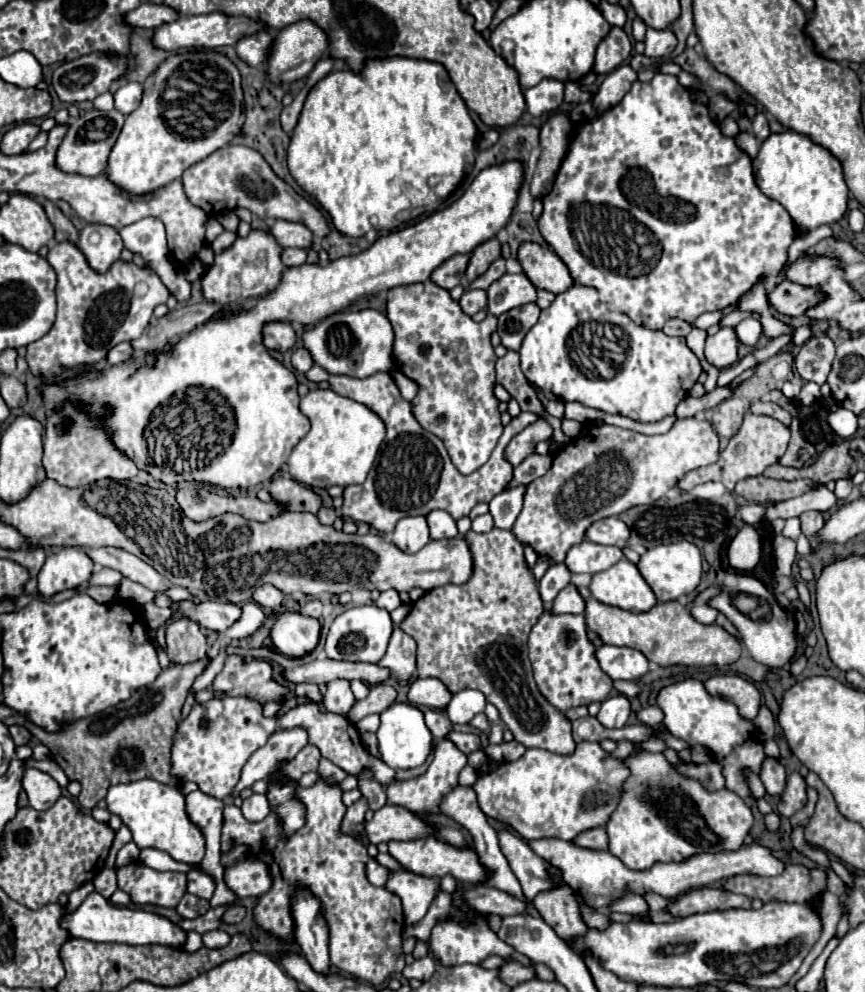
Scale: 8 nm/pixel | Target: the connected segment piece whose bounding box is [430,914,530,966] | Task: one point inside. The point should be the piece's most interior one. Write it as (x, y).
(452, 944)

